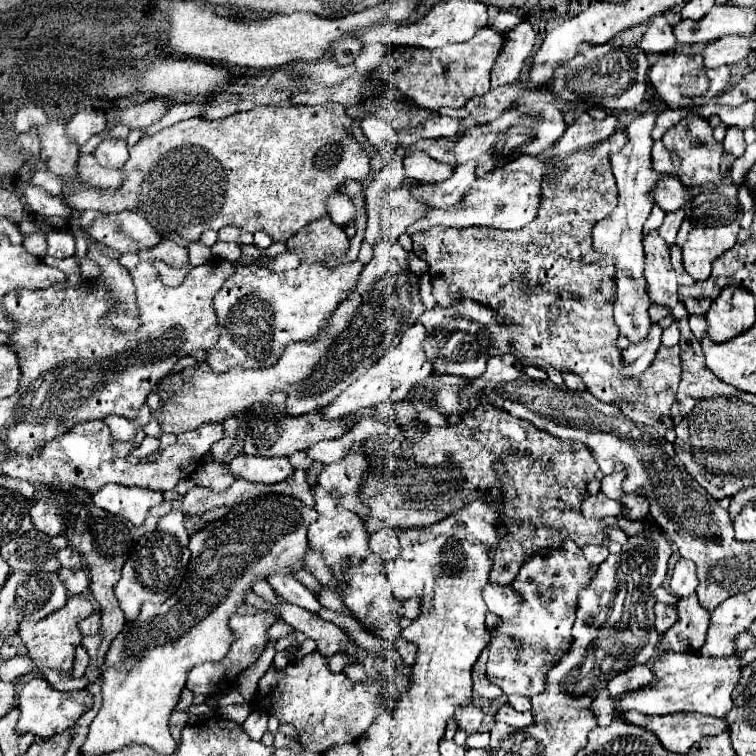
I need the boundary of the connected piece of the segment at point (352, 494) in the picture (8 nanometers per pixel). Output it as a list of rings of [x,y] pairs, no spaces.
[[[353,452],[343,462],[325,466],[325,470],[319,474],[319,486],[331,494],[337,506],[355,512],[361,520],[367,520],[367,506],[363,504],[359,492],[365,476],[367,460]]]

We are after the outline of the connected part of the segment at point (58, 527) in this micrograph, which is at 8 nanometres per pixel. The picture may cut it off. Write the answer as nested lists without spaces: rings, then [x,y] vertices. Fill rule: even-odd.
[[[39,500],[31,506],[31,522],[33,528],[39,532],[45,532],[47,536],[57,536],[63,530],[63,522],[59,518],[59,512],[55,510],[53,502]]]

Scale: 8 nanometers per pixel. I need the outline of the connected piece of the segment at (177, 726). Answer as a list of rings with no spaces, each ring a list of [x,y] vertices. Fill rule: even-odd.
[[[175,710],[169,718],[169,728],[171,728],[171,734],[175,740],[179,740],[179,734],[181,734],[181,728],[187,724],[187,714],[181,712],[181,710]]]

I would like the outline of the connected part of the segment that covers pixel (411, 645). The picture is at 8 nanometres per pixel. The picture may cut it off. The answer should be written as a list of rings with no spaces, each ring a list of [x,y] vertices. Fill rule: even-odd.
[[[399,638],[395,642],[395,648],[397,648],[397,652],[399,652],[399,656],[403,658],[405,664],[409,664],[409,666],[415,664],[415,658],[417,658],[417,646],[415,646],[415,642],[407,642],[407,640]]]

